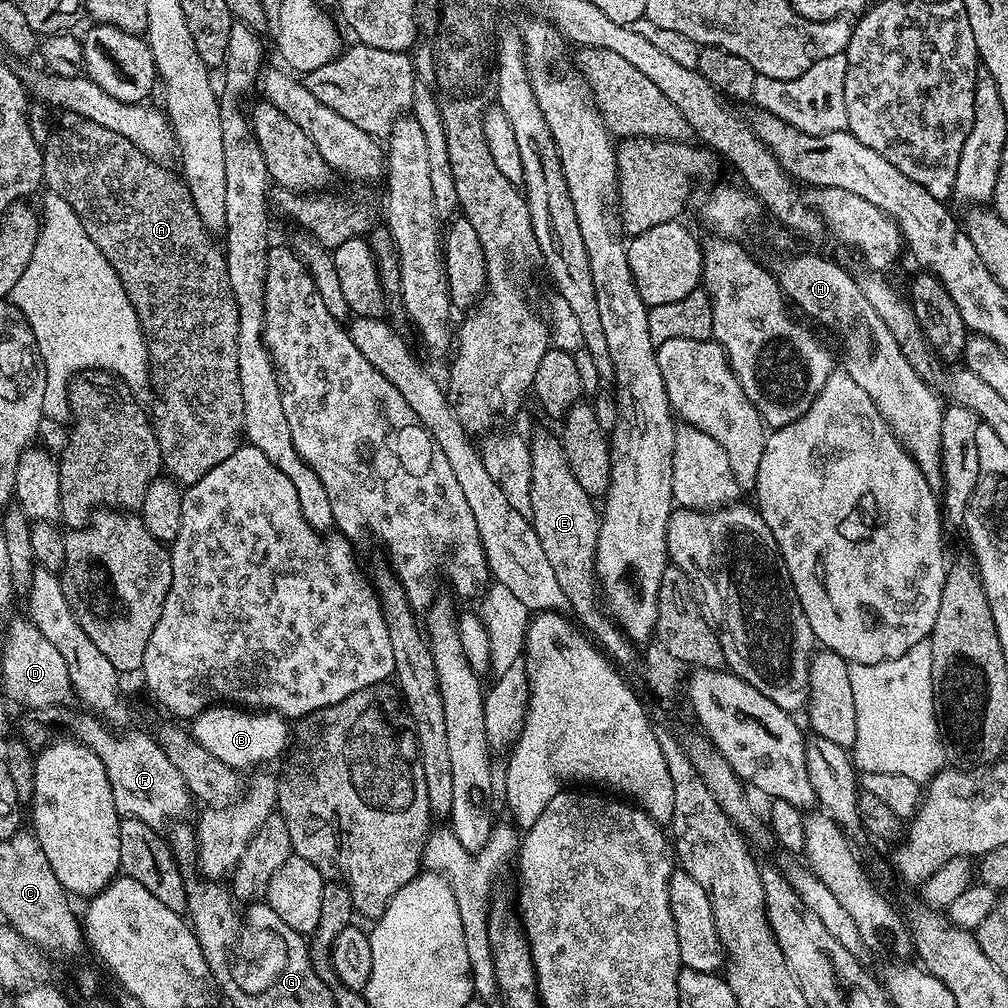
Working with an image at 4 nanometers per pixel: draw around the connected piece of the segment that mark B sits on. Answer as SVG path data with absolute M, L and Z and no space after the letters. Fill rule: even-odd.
M212 706L207 709L203 720L204 724L194 728L197 742L230 768L256 770L261 766L268 766L271 760L279 761L289 751L290 724L277 712L241 710L236 706Z

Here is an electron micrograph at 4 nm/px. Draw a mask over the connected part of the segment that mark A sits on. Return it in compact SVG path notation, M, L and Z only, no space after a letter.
M85 116L63 117L65 120L60 125L53 127L48 133L47 140L43 141L44 153L44 184L49 193L66 198L70 202L70 210L78 214L86 234L90 234L90 242L102 250L106 262L114 266L114 270L134 310L140 319L140 325L144 331L144 341L148 347L148 362L150 365L150 380L156 384L156 392L160 395L160 404L164 407L164 421L155 425L156 441L160 447L160 458L167 475L171 479L187 486L198 482L218 462L226 462L230 454L234 454L236 448L241 447L242 433L244 430L244 399L242 398L242 382L240 381L240 367L238 366L238 302L234 298L234 290L230 290L230 278L226 274L226 262L223 251L218 247L213 237L202 226L202 218L198 218L198 210L188 193L188 186L175 171L167 172L163 163L152 160L130 138L122 138L122 134L114 134L114 130L106 130L106 126L98 126L98 122L90 122Z

